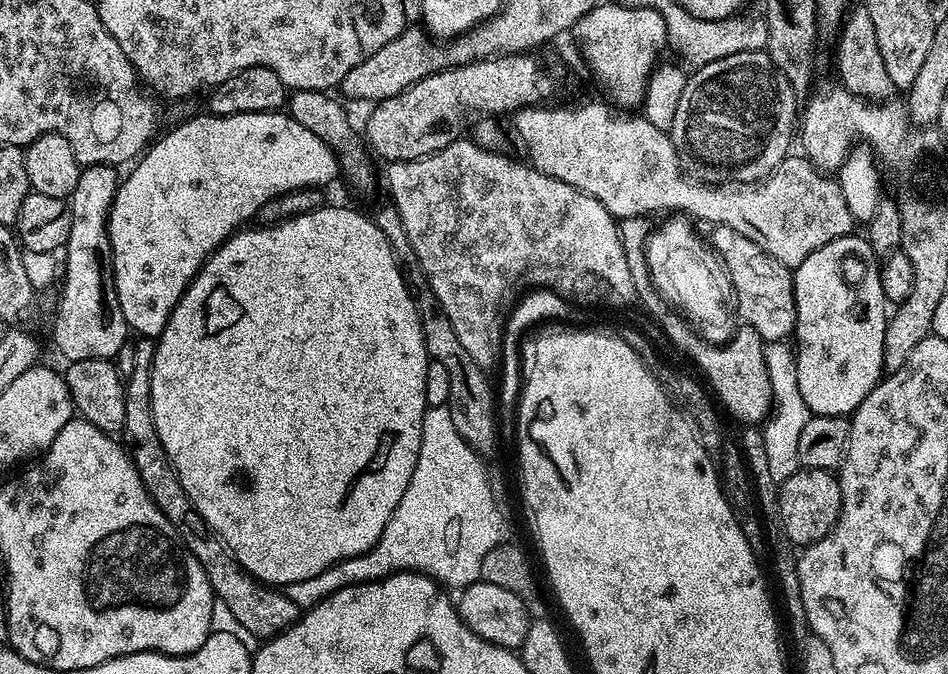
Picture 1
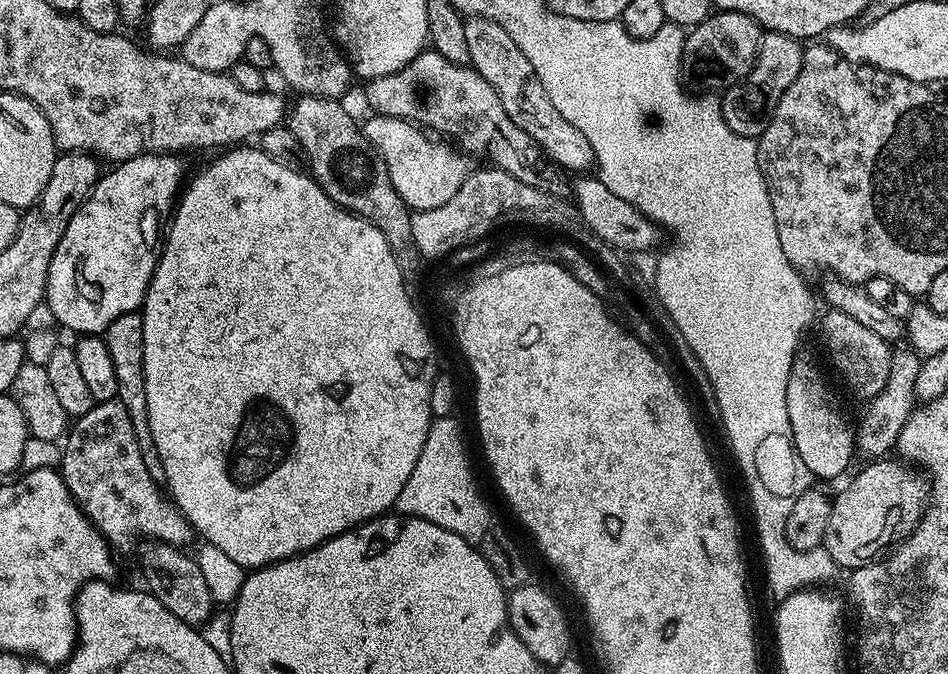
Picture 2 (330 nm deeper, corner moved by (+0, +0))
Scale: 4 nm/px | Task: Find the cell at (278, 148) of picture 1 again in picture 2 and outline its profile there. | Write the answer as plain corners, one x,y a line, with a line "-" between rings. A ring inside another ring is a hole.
148,152
144,156
135,156
129,160
119,161
115,165
113,172
105,171
96,185
92,187
92,192
82,202
82,206
70,218
66,226
66,234
62,234
62,242
58,242
58,250
54,250
54,258
48,267
48,291
46,293
46,308
52,311
52,316
64,328
69,328
75,334
94,336
102,334
114,322
114,318
122,318
122,314
137,311
143,305
144,295
148,293
148,284
152,281
152,271
156,268
158,259
158,236
156,240
156,231
160,228
160,219
167,217
173,211
178,197
182,191
182,185
185,183
184,164
179,155
169,154
167,152

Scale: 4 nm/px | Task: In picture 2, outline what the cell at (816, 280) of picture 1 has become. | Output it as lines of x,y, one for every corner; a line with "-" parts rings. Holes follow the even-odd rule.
804,354
797,355
790,366
790,378
786,382
786,414
790,418
792,441
798,458
817,481
832,480
848,468
852,455
857,455
856,433
853,421
844,417
834,393
828,389
824,376

